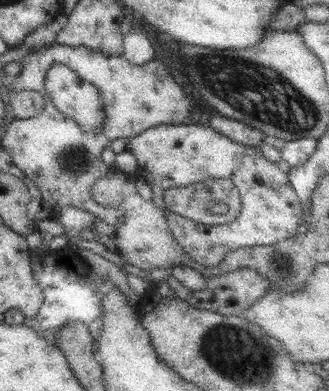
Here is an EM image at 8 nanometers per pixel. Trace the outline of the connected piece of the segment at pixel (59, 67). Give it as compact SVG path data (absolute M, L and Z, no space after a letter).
M52 62L44 76L46 98L82 131L98 130L103 121L101 96L65 64Z

